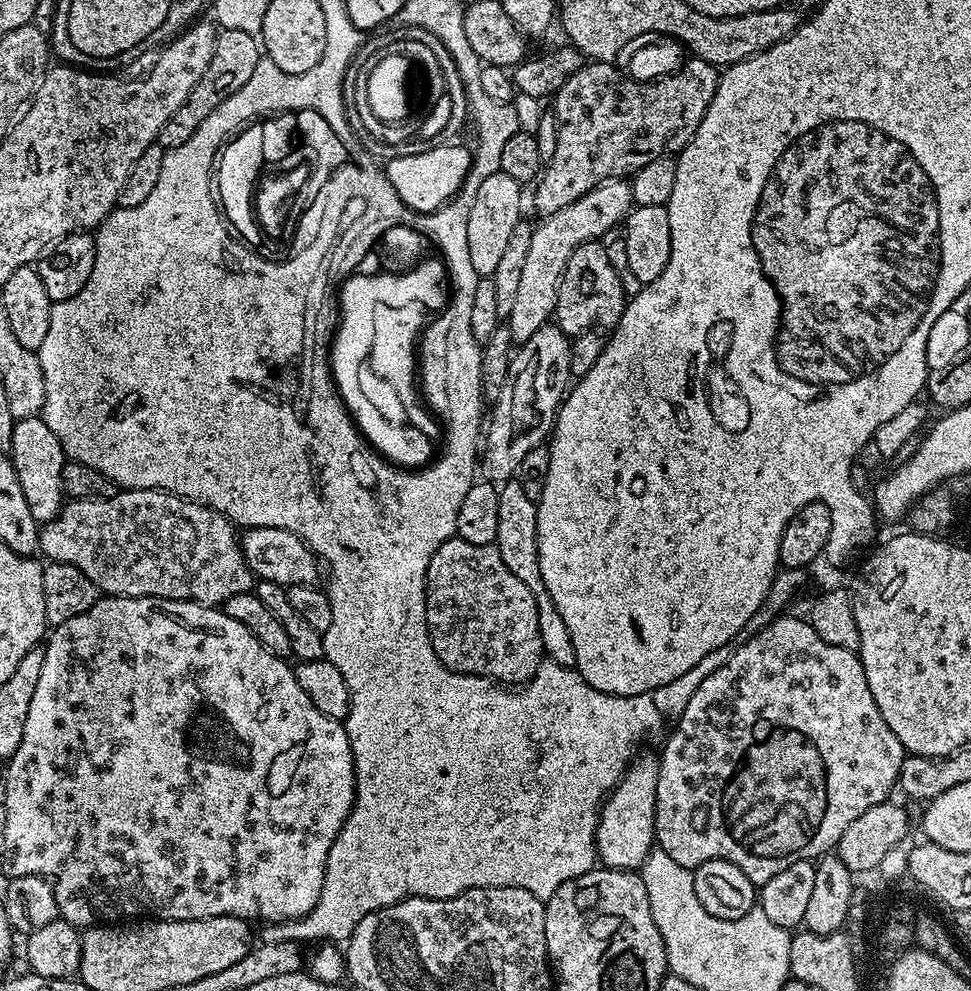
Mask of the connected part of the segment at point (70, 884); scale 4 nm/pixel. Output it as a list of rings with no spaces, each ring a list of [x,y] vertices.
[[[101,595],[99,600],[86,610],[86,614],[78,614],[78,618],[70,618],[70,622],[62,622],[51,629],[44,644],[46,662],[42,662],[42,674],[38,677],[38,687],[34,690],[34,698],[30,702],[30,710],[26,714],[26,727],[22,730],[22,743],[18,750],[6,761],[8,768],[4,772],[4,796],[2,802],[6,806],[6,850],[2,853],[4,868],[9,877],[42,876],[52,881],[52,889],[60,907],[60,916],[83,930],[93,927],[101,916],[104,922],[120,922],[125,918],[155,918],[158,920],[201,920],[215,916],[236,916],[239,920],[255,922],[255,920],[300,920],[314,910],[318,898],[322,894],[322,882],[326,874],[326,862],[330,854],[330,846],[338,838],[342,826],[356,801],[356,775],[354,774],[354,758],[350,750],[348,735],[343,723],[334,718],[326,718],[306,693],[298,686],[293,665],[288,660],[279,660],[242,626],[242,622],[234,622],[219,607],[206,604],[195,604],[193,600],[163,600],[157,596],[130,598],[129,596]]]

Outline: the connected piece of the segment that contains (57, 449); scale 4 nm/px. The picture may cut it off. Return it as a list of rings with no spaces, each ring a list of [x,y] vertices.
[[[40,416],[17,420],[8,456],[14,466],[14,474],[18,474],[18,486],[22,486],[26,502],[30,502],[30,514],[34,514],[38,522],[53,520],[66,500],[61,486],[62,466],[66,463],[66,457],[62,442],[54,438],[54,430],[50,430]]]

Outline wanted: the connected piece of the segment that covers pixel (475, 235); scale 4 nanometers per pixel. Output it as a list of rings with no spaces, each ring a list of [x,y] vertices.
[[[498,171],[484,179],[478,194],[474,194],[474,206],[470,206],[470,219],[466,221],[466,243],[470,245],[470,263],[481,278],[490,278],[498,270],[510,233],[522,218],[520,192],[522,185],[517,180]]]

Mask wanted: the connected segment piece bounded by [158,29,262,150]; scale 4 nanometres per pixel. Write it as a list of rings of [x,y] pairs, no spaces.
[[[223,29],[216,37],[214,58],[210,58],[210,66],[206,66],[206,74],[202,74],[202,78],[198,78],[198,86],[194,86],[194,90],[190,90],[186,102],[182,102],[182,106],[178,106],[178,110],[174,110],[174,114],[170,114],[166,126],[162,126],[158,143],[167,150],[190,142],[190,138],[195,137],[194,130],[198,130],[198,126],[202,126],[202,122],[206,122],[206,118],[210,118],[213,110],[221,102],[226,102],[226,98],[230,98],[230,94],[235,94],[236,91],[242,90],[242,86],[246,86],[250,74],[254,74],[254,66],[258,66],[261,59],[262,44],[255,35],[247,33],[245,30]]]

